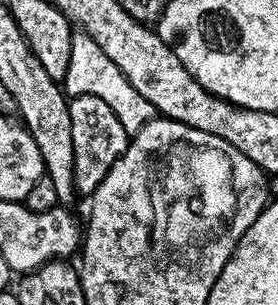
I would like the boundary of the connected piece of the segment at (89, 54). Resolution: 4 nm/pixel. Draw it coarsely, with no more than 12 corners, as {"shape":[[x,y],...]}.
{"shape":[[85,31],[71,41],[66,96],[111,105],[127,132],[155,118],[151,101]]}

